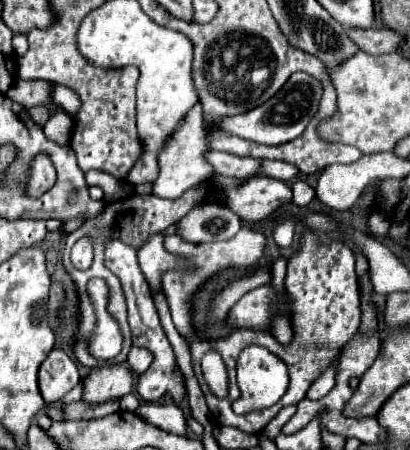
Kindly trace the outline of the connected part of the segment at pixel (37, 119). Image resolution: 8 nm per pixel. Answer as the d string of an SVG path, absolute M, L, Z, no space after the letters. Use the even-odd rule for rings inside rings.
M30 108L28 114L30 114L32 122L38 124L40 128L42 128L42 126L48 122L48 118L50 118L50 110L48 110L48 108Z

